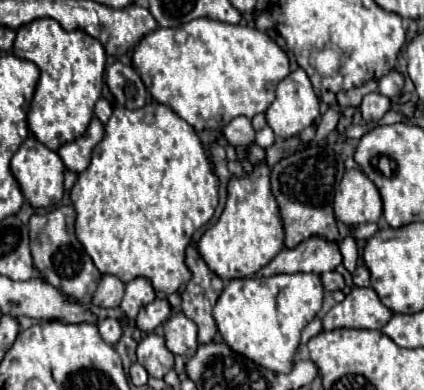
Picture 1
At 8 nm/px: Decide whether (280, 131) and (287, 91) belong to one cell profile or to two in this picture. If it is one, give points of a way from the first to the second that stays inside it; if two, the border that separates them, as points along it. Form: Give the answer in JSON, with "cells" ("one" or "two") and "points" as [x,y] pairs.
{"cells":"one","points":[[288,111]]}

